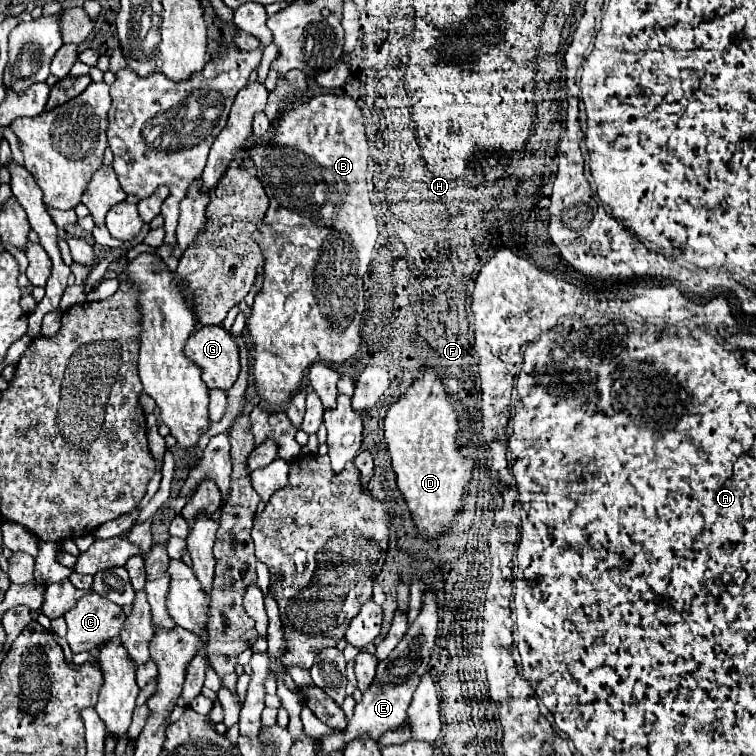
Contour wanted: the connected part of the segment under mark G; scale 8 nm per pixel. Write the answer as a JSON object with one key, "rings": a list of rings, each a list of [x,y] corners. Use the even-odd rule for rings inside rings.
{"rings":[[[221,326],[199,328],[185,344],[183,354],[203,370],[209,388],[229,390],[239,374],[239,348],[231,334]]]}

